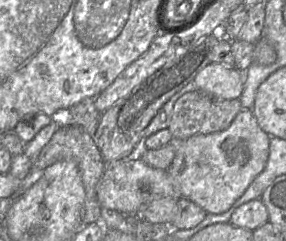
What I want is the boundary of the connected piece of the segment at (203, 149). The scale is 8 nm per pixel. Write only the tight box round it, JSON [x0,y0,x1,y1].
[166,109,270,214]

